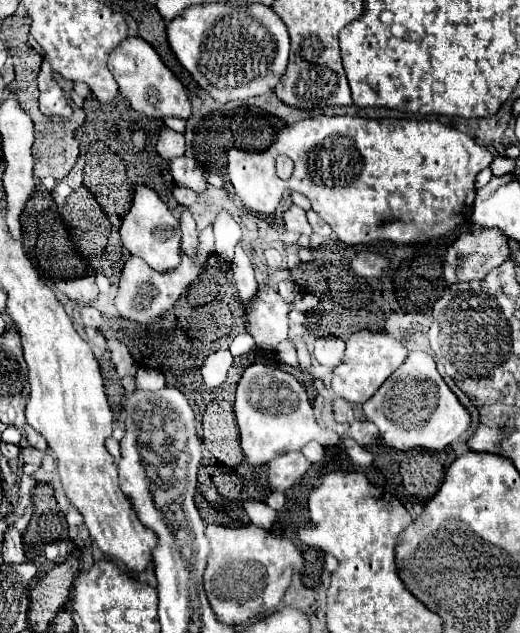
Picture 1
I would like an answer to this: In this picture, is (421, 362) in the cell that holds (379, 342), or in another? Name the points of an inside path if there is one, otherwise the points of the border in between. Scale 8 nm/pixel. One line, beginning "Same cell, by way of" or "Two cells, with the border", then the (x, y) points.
Two cells, with the border (365, 403), (405, 363), (409, 355)

